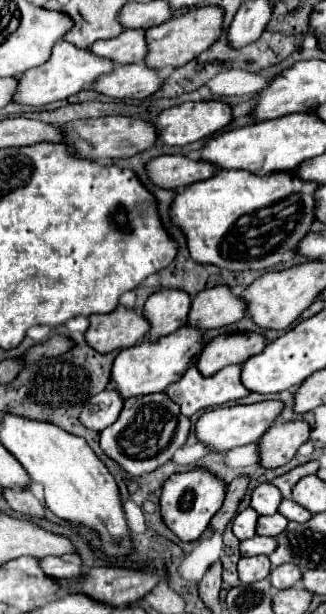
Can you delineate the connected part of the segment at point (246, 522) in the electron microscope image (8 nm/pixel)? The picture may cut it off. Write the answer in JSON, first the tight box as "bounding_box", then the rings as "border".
{"bounding_box":[232,508,258,540],"border":[[[246,508],[242,510],[234,522],[232,522],[232,532],[238,540],[246,540],[246,538],[252,538],[256,534],[256,520],[258,520],[258,514],[256,510],[252,508]]]}

